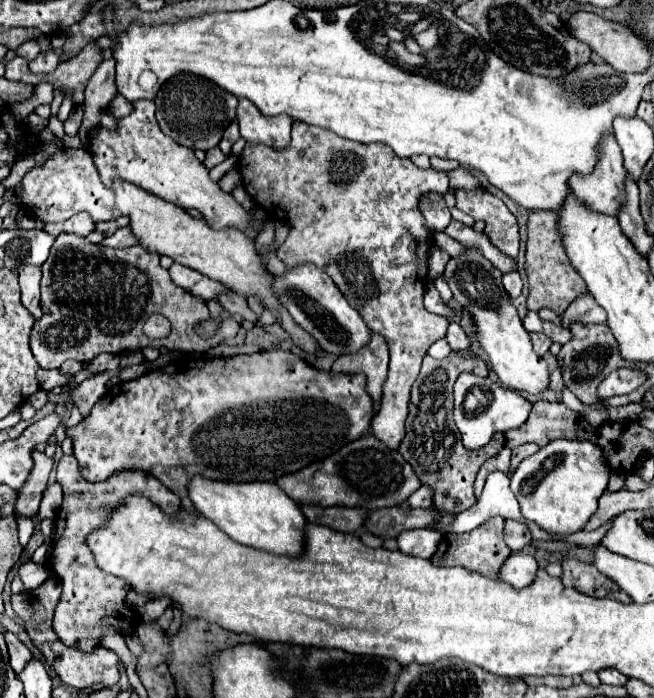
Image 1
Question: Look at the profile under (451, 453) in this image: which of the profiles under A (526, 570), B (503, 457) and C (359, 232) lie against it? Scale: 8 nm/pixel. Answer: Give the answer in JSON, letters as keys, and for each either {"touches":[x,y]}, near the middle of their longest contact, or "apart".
{"A":"apart","B":{"touches":[480,467]},"C":{"touches":[408,408]}}

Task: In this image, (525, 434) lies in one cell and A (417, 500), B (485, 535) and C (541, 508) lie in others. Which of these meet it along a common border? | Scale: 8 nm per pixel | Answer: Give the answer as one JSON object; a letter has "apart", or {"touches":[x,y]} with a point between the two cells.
{"A":"apart","B":"apart","C":{"touches":[557,439]}}

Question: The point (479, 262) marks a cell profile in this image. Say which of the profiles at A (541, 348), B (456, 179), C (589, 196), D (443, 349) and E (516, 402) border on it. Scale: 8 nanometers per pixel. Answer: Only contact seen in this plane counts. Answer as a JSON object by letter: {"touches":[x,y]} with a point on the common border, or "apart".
{"A":{"touches":[532,346]},"B":"apart","C":"apart","D":"apart","E":{"touches":[510,387]}}

